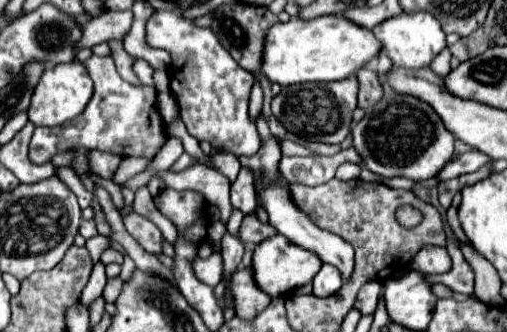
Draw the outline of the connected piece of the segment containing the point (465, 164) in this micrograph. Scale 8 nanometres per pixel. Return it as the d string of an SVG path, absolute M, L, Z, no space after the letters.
M469 151L469 153L463 153L455 159L451 159L443 169L441 173L437 175L439 181L447 181L447 179L453 179L453 177L459 177L459 175L465 175L465 173L473 173L477 171L479 167L483 167L485 163L489 163L491 159L479 151Z

